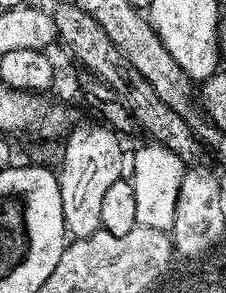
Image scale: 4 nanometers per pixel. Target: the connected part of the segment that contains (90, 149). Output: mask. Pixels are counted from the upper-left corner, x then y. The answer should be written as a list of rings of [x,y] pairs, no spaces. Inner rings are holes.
[[[105,123],[75,127],[65,137],[62,169],[57,169],[60,186],[60,206],[64,206],[64,226],[73,239],[88,238],[101,229],[100,209],[104,193],[112,182],[123,179],[122,144],[119,133]]]

